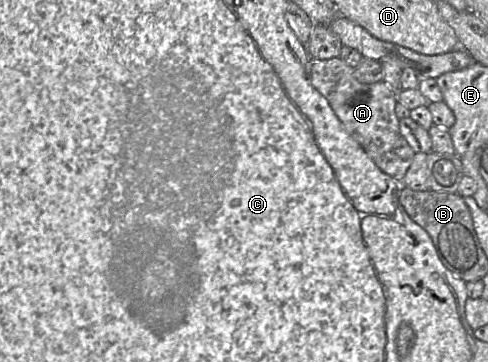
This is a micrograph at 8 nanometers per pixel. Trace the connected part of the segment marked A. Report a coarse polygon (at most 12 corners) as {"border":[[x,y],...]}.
{"border":[[343,59],[308,62],[312,86],[384,173],[402,182],[415,152],[397,91],[364,84]]}

